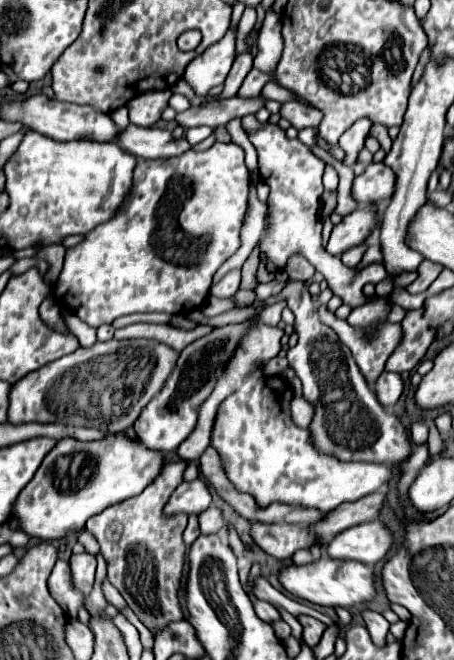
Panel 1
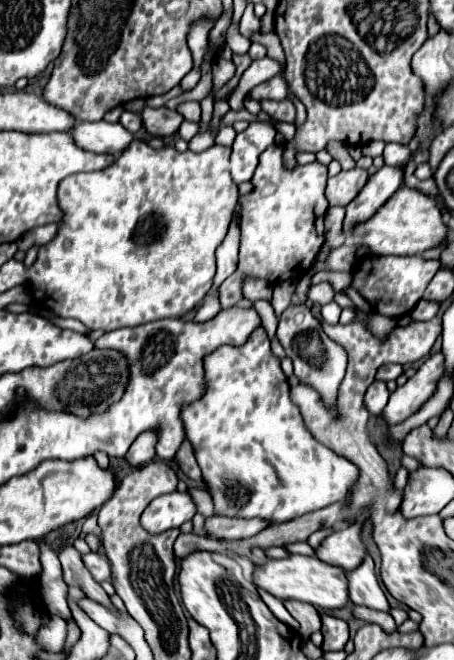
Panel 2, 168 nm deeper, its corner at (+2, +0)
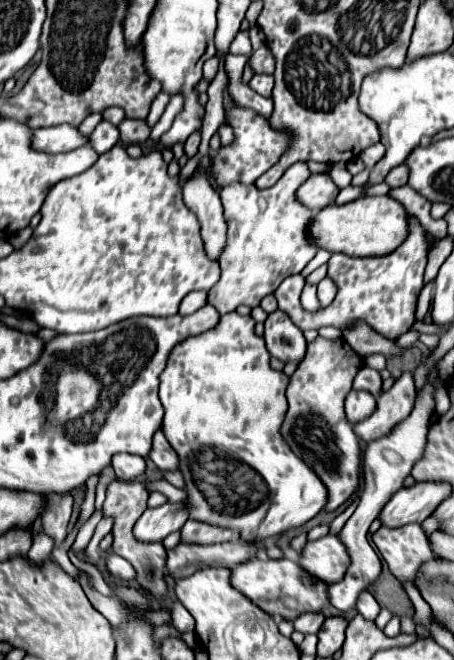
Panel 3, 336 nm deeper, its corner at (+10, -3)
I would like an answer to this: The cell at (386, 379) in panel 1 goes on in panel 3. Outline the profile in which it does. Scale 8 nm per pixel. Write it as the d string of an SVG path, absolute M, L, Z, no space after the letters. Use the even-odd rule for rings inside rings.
M352 389L346 397L346 417L350 423L358 423L366 417L370 417L376 409L376 397L366 391Z

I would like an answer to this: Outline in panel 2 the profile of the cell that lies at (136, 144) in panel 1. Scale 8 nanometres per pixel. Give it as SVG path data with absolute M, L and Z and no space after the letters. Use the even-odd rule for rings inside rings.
M80 122L74 124L72 130L68 132L78 148L84 148L88 152L104 152L118 156L122 148L126 148L132 140L134 134L128 134L118 122Z

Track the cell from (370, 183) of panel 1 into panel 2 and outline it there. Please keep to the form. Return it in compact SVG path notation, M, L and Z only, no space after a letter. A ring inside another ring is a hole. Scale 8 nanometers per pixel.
M352 168L352 170L342 170L334 178L328 178L326 184L326 200L330 206L346 206L356 192L364 186L364 180L368 180L368 172L362 168Z

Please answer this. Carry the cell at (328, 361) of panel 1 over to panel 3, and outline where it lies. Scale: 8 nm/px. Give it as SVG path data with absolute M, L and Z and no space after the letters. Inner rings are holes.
M276 309L274 313L268 315L264 325L266 325L264 341L270 355L284 363L292 361L300 365L306 355L306 339L302 331L292 323L292 319L284 311Z

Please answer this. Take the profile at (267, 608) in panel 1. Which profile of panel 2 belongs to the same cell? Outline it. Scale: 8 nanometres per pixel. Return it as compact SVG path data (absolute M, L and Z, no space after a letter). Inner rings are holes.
M288 600L288 602L284 602L284 604L286 604L286 608L290 610L290 614L300 622L300 636L302 636L304 640L308 640L312 632L320 630L322 622L320 622L320 612L318 612L316 608L312 608L310 604L292 602L292 600Z

